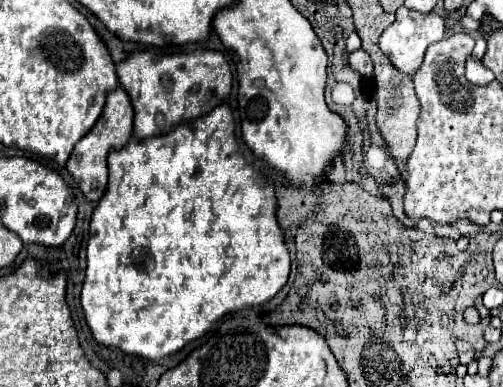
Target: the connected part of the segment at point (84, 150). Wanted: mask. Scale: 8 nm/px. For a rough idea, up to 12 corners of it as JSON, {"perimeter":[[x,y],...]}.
{"perimeter":[[108,93],[66,169],[90,203],[106,193],[110,149],[132,137],[132,105]]}

